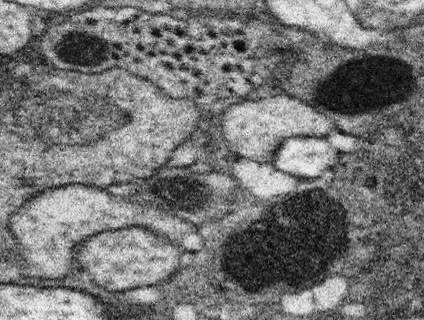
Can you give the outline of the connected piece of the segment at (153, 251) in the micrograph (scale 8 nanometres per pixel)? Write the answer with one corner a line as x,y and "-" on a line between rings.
133,226
125,230
101,232
79,248
79,260
83,262
88,276
102,288
114,294
124,294
139,286
158,284
161,280
177,276
181,256
185,249
165,235
157,234
157,230

